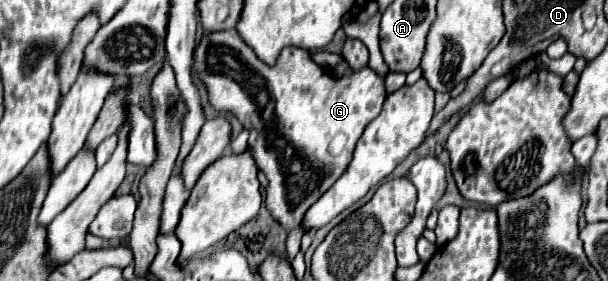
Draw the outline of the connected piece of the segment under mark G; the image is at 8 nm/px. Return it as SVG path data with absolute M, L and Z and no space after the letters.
M231 30L231 32L205 32L203 38L201 38L201 42L199 42L199 46L197 46L197 50L195 50L193 72L197 72L199 78L205 82L207 92L209 92L209 102L211 102L217 110L233 112L233 114L237 116L237 120L251 132L251 136L249 136L249 148L251 148L255 160L257 160L259 170L261 170L261 172L267 176L267 180L269 180L265 206L267 206L267 210L271 212L271 216L273 216L273 218L287 230L287 234L289 234L289 238L287 238L287 256L285 256L285 258L289 258L289 264L291 264L291 262L295 260L297 252L299 252L299 242L301 242L301 218L303 218L305 210L307 210L313 202L317 202L317 200L341 178L341 174L343 174L343 172L347 170L347 166L351 164L351 160L353 160L353 150L355 150L357 140L361 138L365 126L367 126L373 118L377 118L379 112L381 112L381 108L383 108L383 100L385 100L385 80L383 80L381 76L377 76L371 68L365 68L365 70L361 70L361 72L357 72L357 74L351 74L351 76L345 76L345 78L339 80L339 78L335 78L331 72L327 72L325 68L317 66L317 64L309 58L309 52L303 50L303 48L285 48L285 50L281 50L281 54L279 54L279 58L277 58L277 64L271 68L271 66L267 66L265 62L261 62L261 60L255 56L255 52L243 42L243 38L239 36L237 30Z

